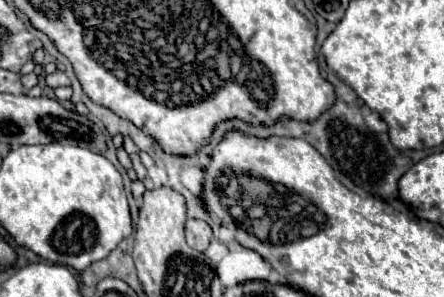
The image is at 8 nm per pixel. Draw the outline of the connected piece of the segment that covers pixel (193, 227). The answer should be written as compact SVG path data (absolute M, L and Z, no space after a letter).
M188 219L186 223L186 241L190 247L198 251L206 251L212 239L212 229L208 223L198 221L198 219Z

